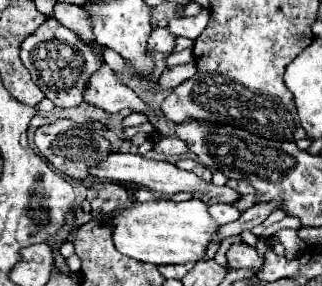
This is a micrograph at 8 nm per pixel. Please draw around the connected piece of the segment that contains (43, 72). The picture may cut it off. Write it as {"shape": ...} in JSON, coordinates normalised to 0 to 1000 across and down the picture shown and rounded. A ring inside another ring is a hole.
{"shape":[[[143,66],[124,101],[93,122],[93,178],[68,178],[62,206],[93,248],[99,283],[174,374],[230,374],[255,360],[255,318],[267,311],[280,262],[323,220],[323,171],[329,164],[304,150],[255,150],[230,108],[193,94],[174,66]]]}

